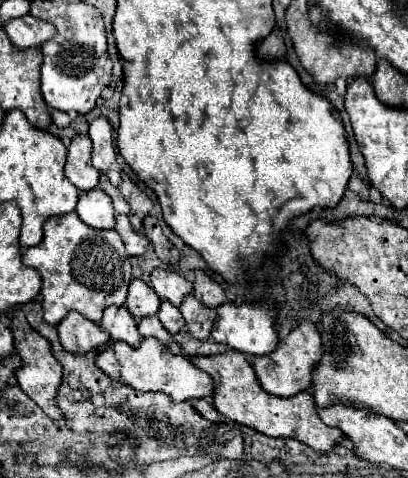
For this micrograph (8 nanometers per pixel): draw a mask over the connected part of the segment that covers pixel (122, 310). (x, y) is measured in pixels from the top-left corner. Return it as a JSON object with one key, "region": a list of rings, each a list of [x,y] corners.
{"region":[[[107,306],[99,326],[111,334],[111,340],[123,340],[133,348],[137,348],[141,342],[137,322],[125,306]]]}

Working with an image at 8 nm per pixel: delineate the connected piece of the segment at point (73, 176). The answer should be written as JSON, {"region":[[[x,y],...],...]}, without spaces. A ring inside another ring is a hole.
{"region":[[[79,134],[71,140],[65,176],[69,178],[71,184],[75,184],[83,192],[97,188],[99,172],[91,164],[91,140],[85,134]]]}

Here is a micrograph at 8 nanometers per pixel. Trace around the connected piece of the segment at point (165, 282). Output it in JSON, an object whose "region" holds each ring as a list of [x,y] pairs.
{"region":[[[157,268],[151,272],[151,286],[161,300],[169,300],[173,306],[179,306],[181,300],[193,290],[193,284],[179,272],[165,268]]]}

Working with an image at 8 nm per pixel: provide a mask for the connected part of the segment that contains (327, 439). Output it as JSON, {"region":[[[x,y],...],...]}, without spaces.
{"region":[[[229,350],[227,354],[215,354],[215,356],[201,356],[201,358],[189,358],[197,368],[201,368],[203,372],[207,372],[211,376],[211,380],[215,382],[215,392],[213,392],[213,408],[227,416],[229,420],[237,422],[237,424],[245,424],[251,426],[253,430],[265,434],[265,436],[285,436],[285,438],[295,438],[299,442],[305,442],[307,446],[311,446],[313,450],[325,452],[331,450],[337,440],[343,438],[341,430],[325,426],[321,422],[321,418],[317,416],[315,410],[315,400],[309,392],[299,392],[291,398],[279,398],[279,396],[271,396],[267,394],[261,386],[259,380],[253,372],[253,368],[249,366],[249,360],[245,354]]]}

